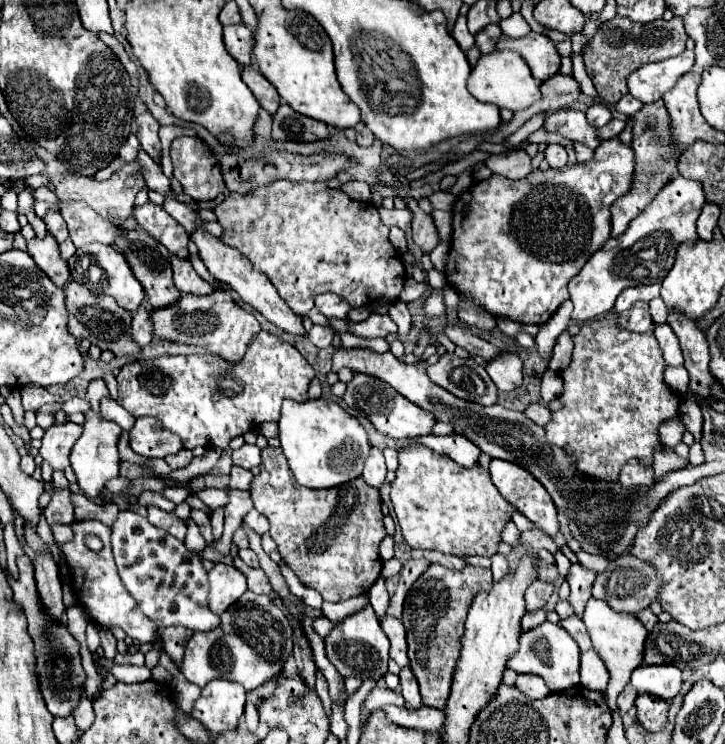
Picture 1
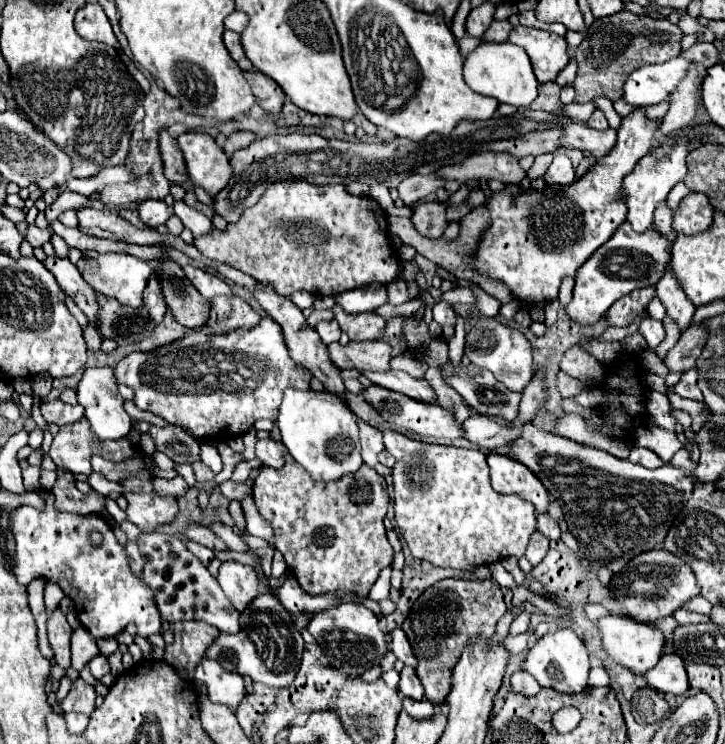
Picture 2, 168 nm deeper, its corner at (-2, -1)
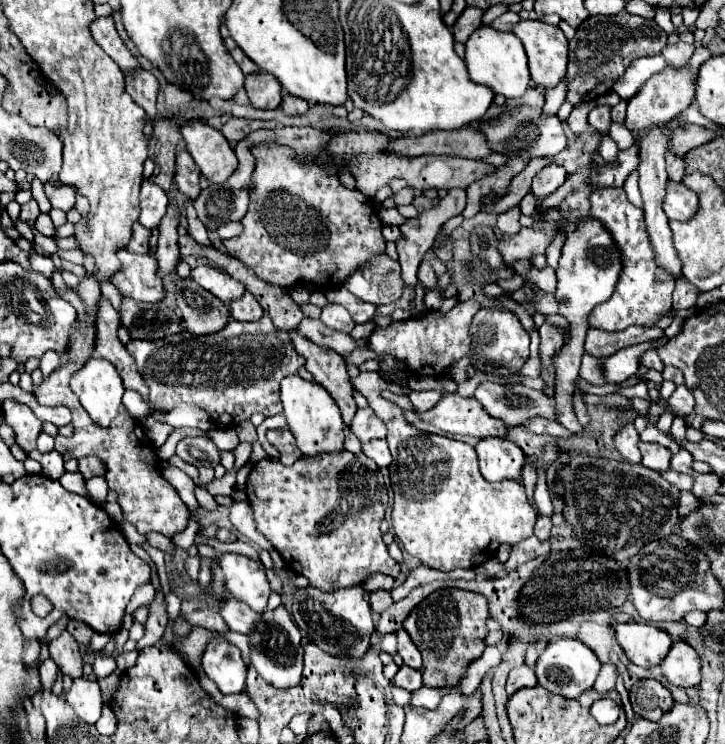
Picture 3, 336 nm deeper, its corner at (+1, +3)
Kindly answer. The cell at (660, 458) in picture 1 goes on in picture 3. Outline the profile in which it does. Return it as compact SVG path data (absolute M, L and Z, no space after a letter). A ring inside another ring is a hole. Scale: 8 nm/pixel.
M636 418L634 420L634 426L638 430L638 436L642 442L656 442L656 444L662 444L666 446L672 454L676 454L680 450L680 446L672 440L672 436L668 432L662 432L658 430L654 424L650 424L646 418Z

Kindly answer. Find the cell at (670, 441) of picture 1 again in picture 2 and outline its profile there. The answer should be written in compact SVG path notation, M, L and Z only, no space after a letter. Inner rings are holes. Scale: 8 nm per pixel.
M651 390L647 394L647 412L651 416L651 420L667 430L675 430L675 424L677 420L673 416L669 416L669 400L667 400L667 394L661 394L661 392L655 392Z

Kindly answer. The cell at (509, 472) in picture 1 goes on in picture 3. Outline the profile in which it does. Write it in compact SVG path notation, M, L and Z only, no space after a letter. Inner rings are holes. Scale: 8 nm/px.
M486 438L476 446L480 472L486 482L502 482L502 480L520 480L522 468L526 462L524 452L504 440L504 438Z

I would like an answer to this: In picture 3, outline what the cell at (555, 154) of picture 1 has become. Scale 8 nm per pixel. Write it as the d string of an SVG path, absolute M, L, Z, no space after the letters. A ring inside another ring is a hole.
M548 164L544 166L532 180L532 192L538 200L544 200L548 194L552 194L552 190L556 190L558 186L564 184L568 172L562 164Z

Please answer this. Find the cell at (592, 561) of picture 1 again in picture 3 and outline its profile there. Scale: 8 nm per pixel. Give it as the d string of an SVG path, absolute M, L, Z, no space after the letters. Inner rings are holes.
M626 622L626 624L614 624L616 640L636 666L650 668L660 664L660 660L668 654L672 646L672 638L650 624L640 622Z

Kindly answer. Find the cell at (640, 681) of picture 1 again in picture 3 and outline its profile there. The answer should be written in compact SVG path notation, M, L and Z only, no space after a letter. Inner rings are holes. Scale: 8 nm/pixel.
M676 640L660 662L664 678L674 686L696 686L700 682L700 658L684 640Z

